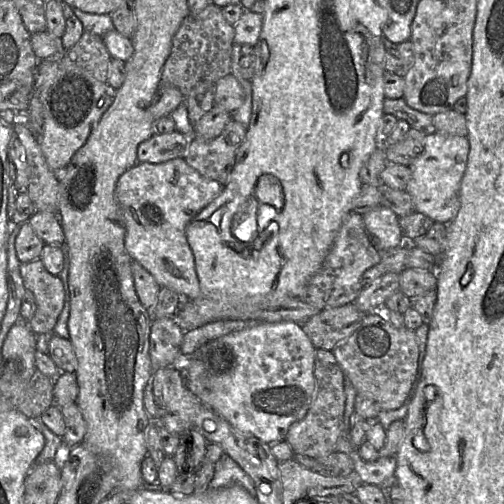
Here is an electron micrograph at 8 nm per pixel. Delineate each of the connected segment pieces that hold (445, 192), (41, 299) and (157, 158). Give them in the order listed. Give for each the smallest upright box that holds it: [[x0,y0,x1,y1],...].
[[405,131,469,224],[20,259,64,335],[138,130,190,163]]

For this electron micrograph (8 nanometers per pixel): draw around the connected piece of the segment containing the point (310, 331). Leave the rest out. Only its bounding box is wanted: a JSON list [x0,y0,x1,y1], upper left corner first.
[302,304,366,350]

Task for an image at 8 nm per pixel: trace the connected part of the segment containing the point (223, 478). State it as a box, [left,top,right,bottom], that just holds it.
[208,455,256,496]

